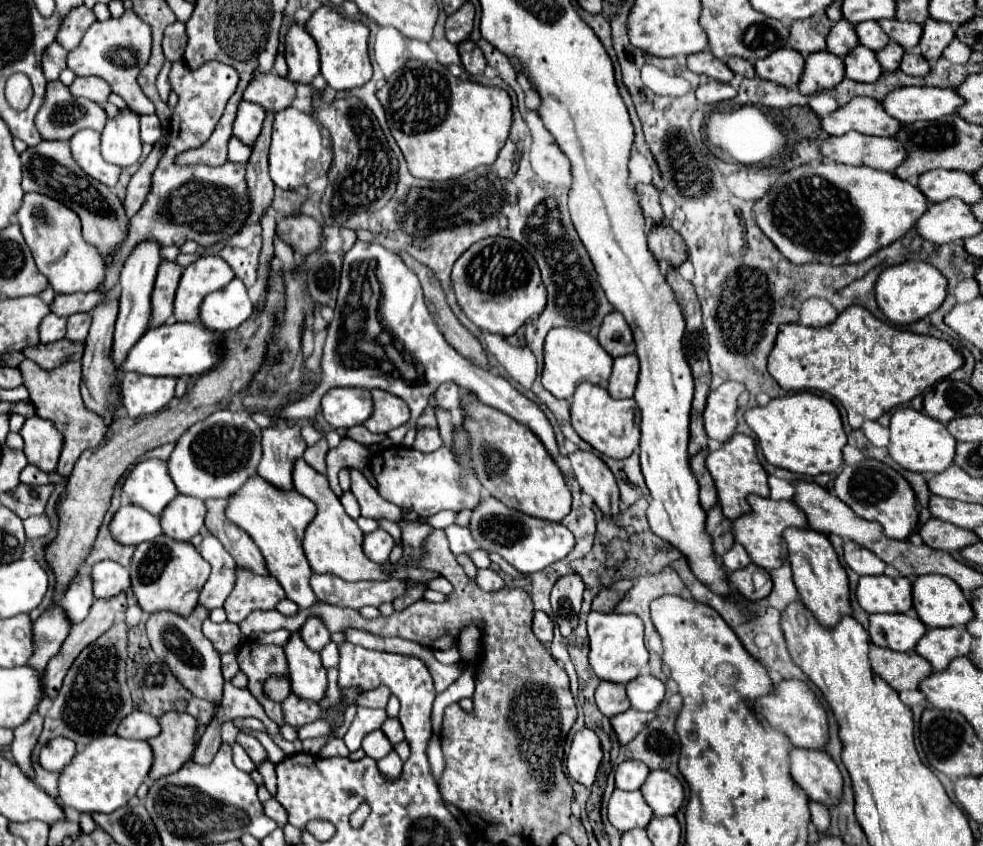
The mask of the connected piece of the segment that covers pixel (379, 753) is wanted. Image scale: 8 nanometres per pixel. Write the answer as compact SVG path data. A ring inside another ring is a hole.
M375 730L375 732L367 734L361 748L363 748L365 754L367 754L369 758L373 758L373 760L381 760L383 756L387 756L387 754L393 750L391 742L387 740L387 736L385 736L381 730Z

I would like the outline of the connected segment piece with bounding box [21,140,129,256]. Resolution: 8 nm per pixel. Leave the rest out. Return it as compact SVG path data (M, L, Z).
M43 140L41 144L27 148L21 154L21 162L23 162L21 186L25 192L45 194L49 198L63 202L73 212L77 212L83 226L83 238L89 244L93 244L101 252L101 256L109 256L113 250L117 250L117 246L127 236L127 222L129 222L125 216L123 204L105 184L93 180L79 168L79 164L71 156L69 142Z

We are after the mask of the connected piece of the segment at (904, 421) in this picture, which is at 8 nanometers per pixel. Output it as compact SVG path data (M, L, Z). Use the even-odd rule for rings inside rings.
M899 408L891 416L891 442L889 442L889 454L891 458L903 466L905 470L919 472L919 474L939 474L945 468L953 464L955 456L955 440L949 436L949 430L939 420L929 418L927 414L921 414L913 408Z

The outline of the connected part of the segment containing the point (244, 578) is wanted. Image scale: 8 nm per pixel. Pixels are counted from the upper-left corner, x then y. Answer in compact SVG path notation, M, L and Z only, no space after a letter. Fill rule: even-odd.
M237 568L237 584L225 600L227 620L243 622L253 610L273 610L285 598L285 590L273 576L257 576L245 568Z

